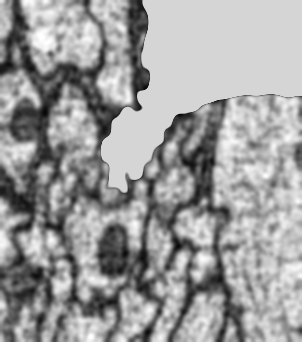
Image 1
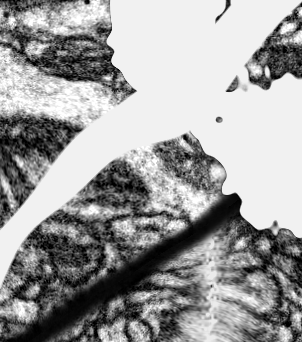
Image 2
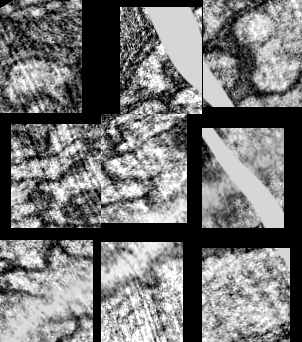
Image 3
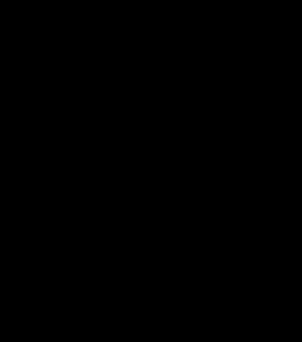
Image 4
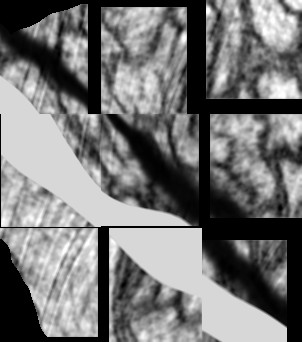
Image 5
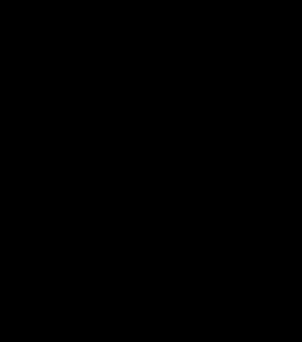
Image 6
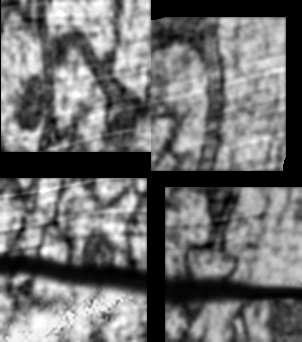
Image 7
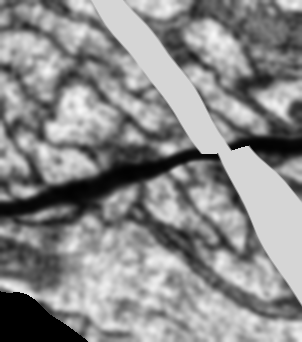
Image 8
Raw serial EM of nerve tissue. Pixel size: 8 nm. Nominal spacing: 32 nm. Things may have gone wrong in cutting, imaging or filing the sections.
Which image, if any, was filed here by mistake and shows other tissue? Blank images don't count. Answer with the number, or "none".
2

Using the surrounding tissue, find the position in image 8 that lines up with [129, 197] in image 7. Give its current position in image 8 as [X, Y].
[180, 171]

